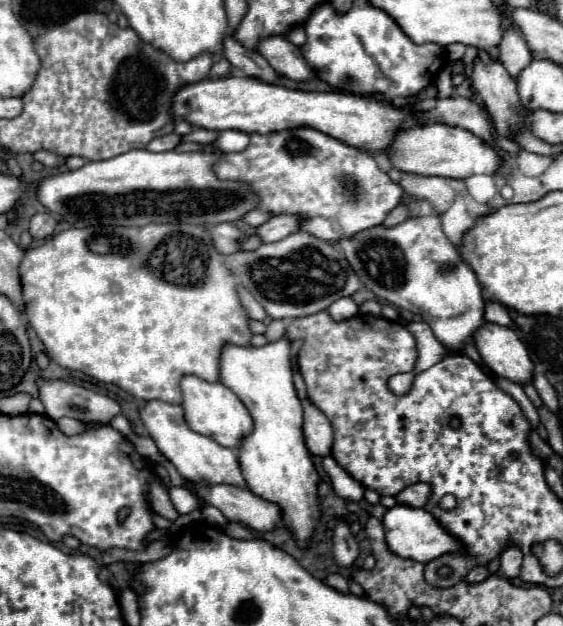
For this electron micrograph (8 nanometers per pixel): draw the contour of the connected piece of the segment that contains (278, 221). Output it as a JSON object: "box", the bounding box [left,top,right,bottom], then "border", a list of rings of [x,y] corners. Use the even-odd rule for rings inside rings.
{"box":[255,216,299,242],"border":[[[273,216],[265,224],[261,224],[255,234],[261,238],[261,242],[277,242],[297,230],[299,230],[297,216]]]}

